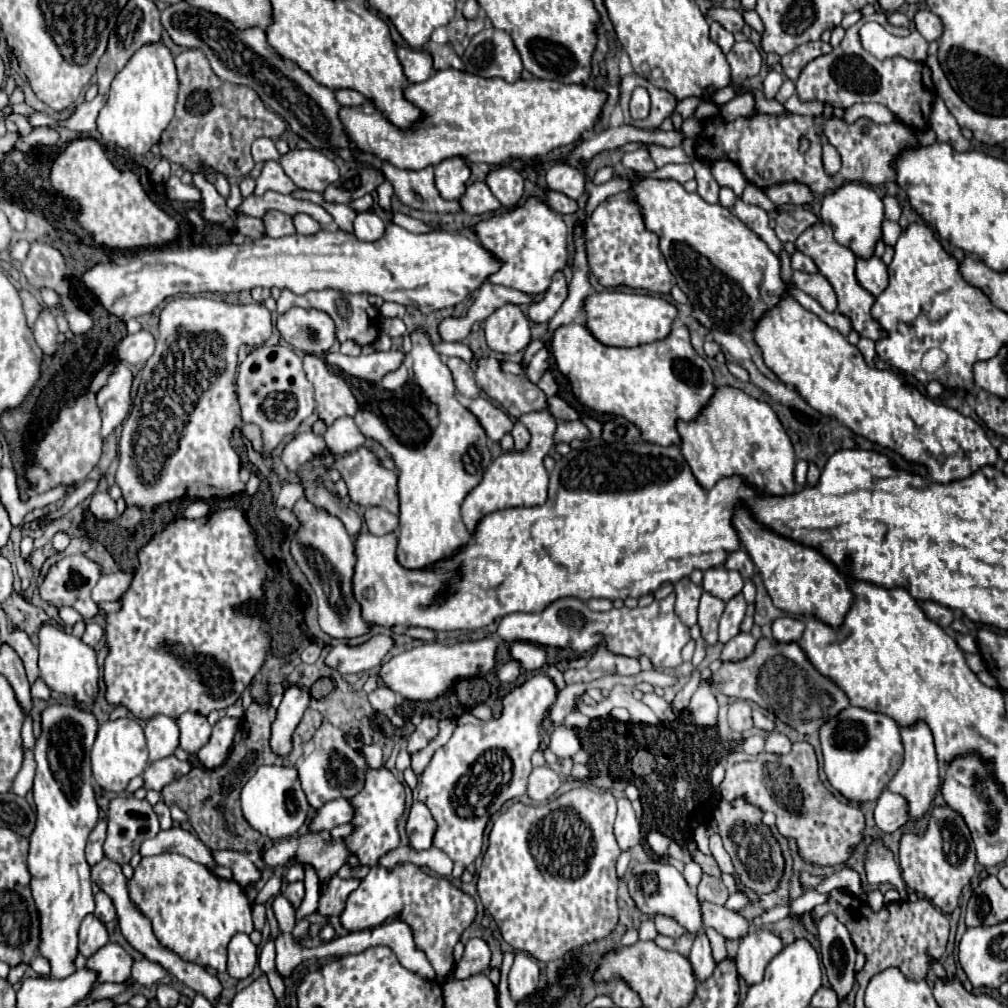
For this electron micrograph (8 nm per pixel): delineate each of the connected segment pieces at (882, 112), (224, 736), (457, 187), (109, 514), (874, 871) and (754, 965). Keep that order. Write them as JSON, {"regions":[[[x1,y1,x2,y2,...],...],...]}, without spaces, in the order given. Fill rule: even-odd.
{"regions":[[[856,103,844,111,846,123,854,123,858,117,870,117,874,123,896,123,898,121,896,115,892,115,888,107,880,103]],[[224,715,214,725,210,741,198,751,198,759,200,759,202,767,216,769,216,767,220,767,226,761,236,731,238,731,238,719,234,719,234,717,226,717]],[[462,157,446,159,438,167,434,167,436,173,436,187,442,195,442,199,458,199,462,197,462,189,466,189,466,181,470,177,468,163]],[[94,493,90,499,90,513,100,521,116,519,116,503,108,493]],[[880,841,872,843,866,851,866,881,868,883,892,883,902,899,906,899,906,887,900,877,900,869,894,861,894,855]],[[770,931,748,933,740,939,740,947,736,953,736,971,738,977,748,985,756,985,764,979,766,965,782,951,782,941]]]}

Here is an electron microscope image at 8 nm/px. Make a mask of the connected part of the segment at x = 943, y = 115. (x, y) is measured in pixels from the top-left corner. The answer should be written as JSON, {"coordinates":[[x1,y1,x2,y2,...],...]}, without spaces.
{"coordinates":[[936,97,934,103,932,103,930,127,936,131,938,141,950,143,956,151,968,151,970,149,970,141,964,139,958,123,950,117,950,111,946,109,946,105,944,105,944,101,940,97]]}

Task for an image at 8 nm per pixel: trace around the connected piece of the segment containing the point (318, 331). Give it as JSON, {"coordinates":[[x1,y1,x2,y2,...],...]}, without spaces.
{"coordinates":[[292,307,278,317,276,329,288,345,304,353,328,351,336,341,334,321,318,309]]}

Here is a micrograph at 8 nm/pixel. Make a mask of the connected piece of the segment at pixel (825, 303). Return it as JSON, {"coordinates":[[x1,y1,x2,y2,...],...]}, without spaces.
{"coordinates":[[794,273,792,279,798,289,808,293,812,299,816,299,826,311,836,311,836,293,822,273,816,273,816,275]]}

